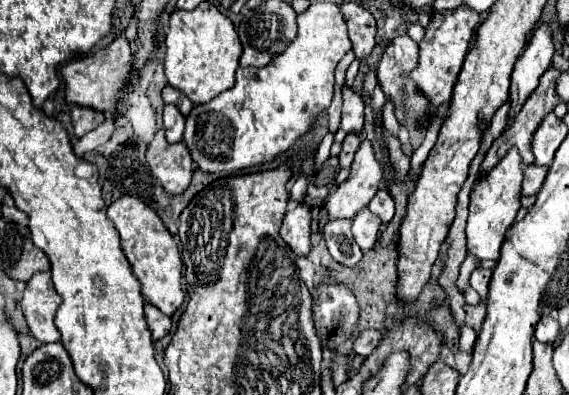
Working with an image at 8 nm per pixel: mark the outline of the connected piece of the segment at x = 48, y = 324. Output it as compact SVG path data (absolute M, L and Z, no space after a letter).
M37 272L27 282L21 300L21 310L25 314L31 334L43 344L61 340L61 332L57 332L57 326L53 324L53 316L59 304L61 304L61 296L53 288L51 272Z

